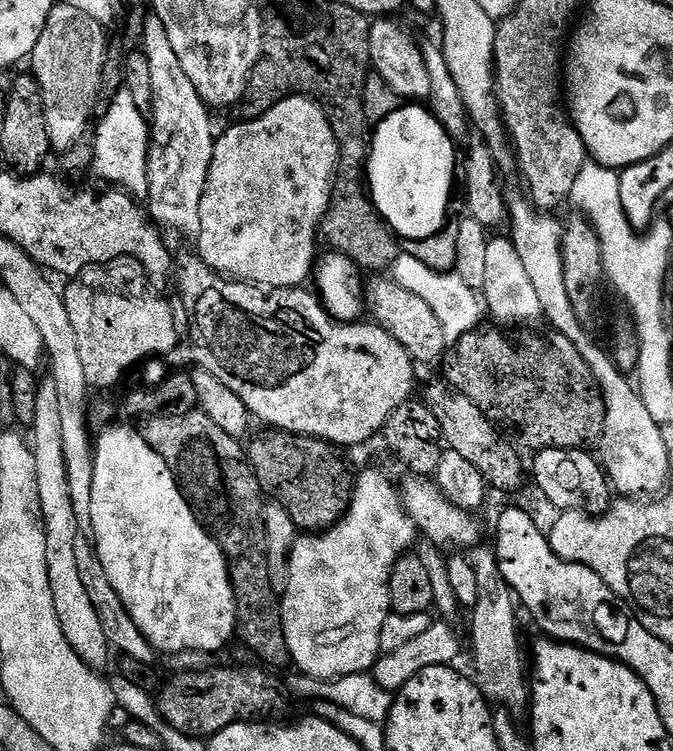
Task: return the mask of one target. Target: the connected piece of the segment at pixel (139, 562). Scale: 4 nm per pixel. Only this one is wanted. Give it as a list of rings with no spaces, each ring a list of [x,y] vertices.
[[[112,428],[104,432],[94,440],[94,482],[92,483],[92,497],[90,498],[90,514],[94,518],[94,534],[98,546],[99,558],[102,559],[102,566],[109,575],[114,590],[118,590],[118,598],[122,598],[122,606],[134,618],[138,630],[142,630],[144,637],[152,643],[153,648],[160,654],[171,654],[173,652],[206,652],[215,654],[228,639],[236,636],[236,599],[232,589],[232,579],[228,573],[228,563],[218,546],[218,542],[211,532],[200,524],[188,504],[186,498],[180,492],[175,482],[174,474],[169,466],[154,449],[144,441],[141,433],[135,428]]]

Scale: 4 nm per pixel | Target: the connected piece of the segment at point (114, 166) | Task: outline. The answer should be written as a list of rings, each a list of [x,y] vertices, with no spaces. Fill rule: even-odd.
[[[120,90],[112,100],[108,113],[98,120],[96,130],[96,147],[91,171],[109,180],[109,185],[123,190],[133,198],[144,198],[148,195],[148,158],[146,149],[150,143],[146,131],[146,118],[133,104],[129,103],[126,91]]]

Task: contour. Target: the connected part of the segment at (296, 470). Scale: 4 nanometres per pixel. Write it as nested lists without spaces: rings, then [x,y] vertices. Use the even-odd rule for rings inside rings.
[[[279,430],[260,431],[264,432],[258,433],[256,437],[253,435],[247,441],[246,451],[248,464],[252,467],[252,473],[258,478],[261,493],[265,497],[272,496],[268,498],[282,505],[301,533],[325,532],[335,526],[352,505],[354,491],[354,472],[344,465],[343,458],[336,453],[339,451],[328,441],[315,440],[312,436],[296,436],[292,432]]]

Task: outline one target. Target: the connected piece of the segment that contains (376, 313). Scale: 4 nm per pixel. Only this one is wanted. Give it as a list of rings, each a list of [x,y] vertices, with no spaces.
[[[378,276],[373,280],[375,281],[368,286],[368,308],[370,312],[372,310],[373,321],[402,343],[415,363],[422,366],[434,361],[437,363],[447,351],[448,341],[445,338],[444,327],[435,317],[434,310],[418,295],[398,286],[391,278]]]

